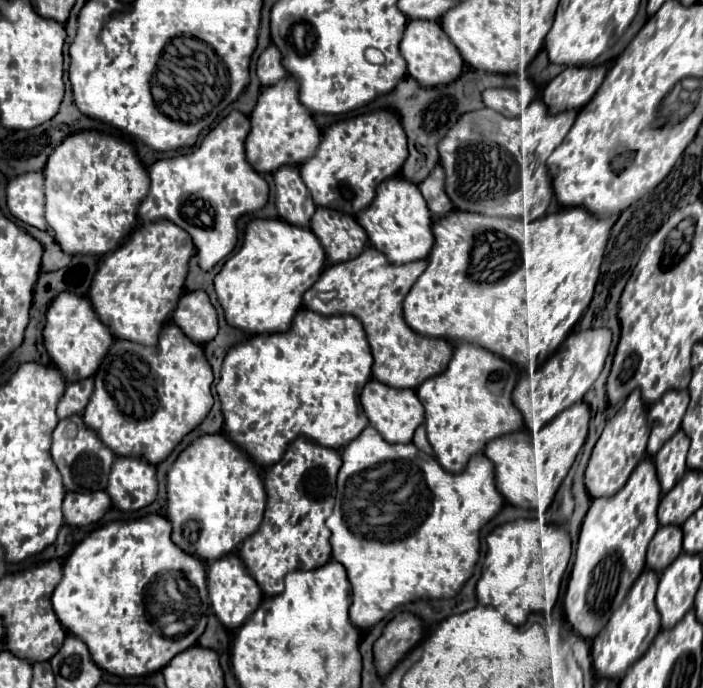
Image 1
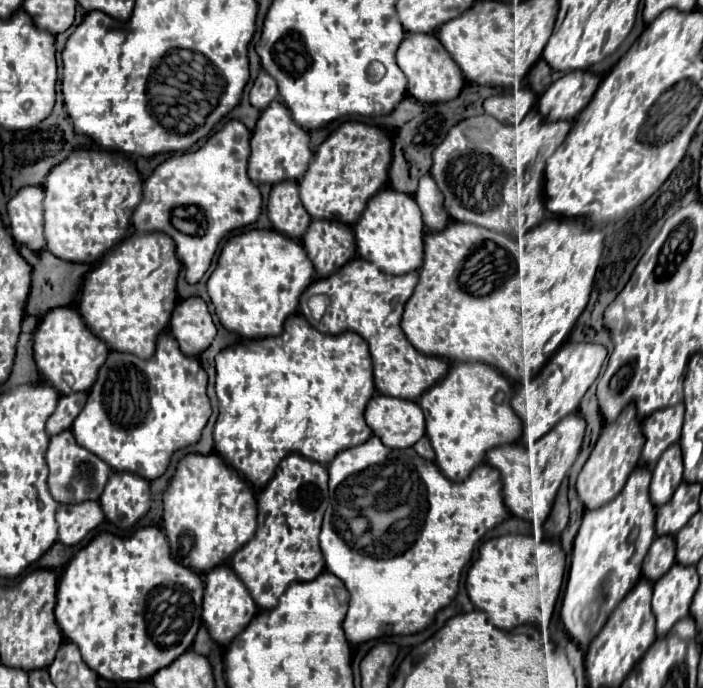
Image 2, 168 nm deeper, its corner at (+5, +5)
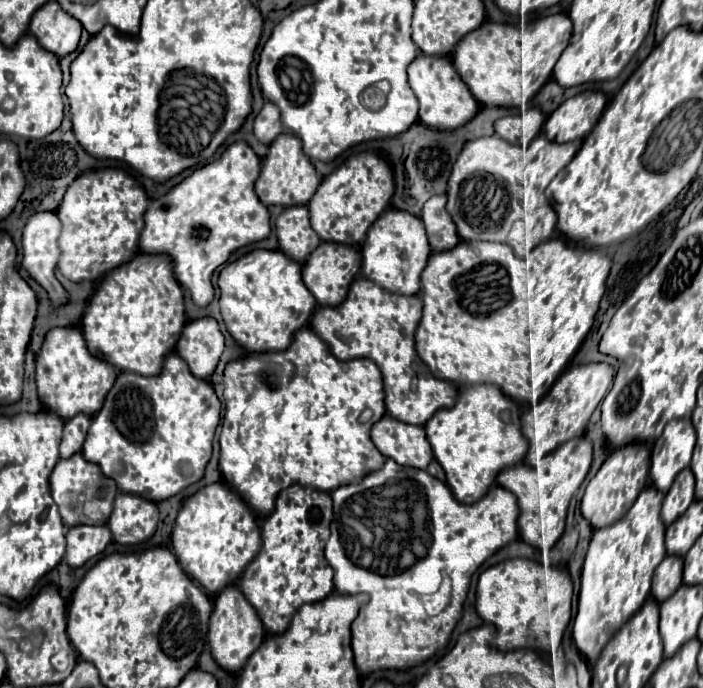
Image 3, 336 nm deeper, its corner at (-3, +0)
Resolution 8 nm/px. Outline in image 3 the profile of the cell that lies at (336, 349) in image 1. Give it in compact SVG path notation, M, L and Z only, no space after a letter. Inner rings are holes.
M308 327L300 329L294 335L292 345L282 353L262 353L262 355L248 355L244 359L232 361L226 365L224 369L224 419L222 419L222 431L220 431L220 473L222 479L228 487L232 487L240 499L252 509L256 511L260 517L268 517L274 511L274 503L276 497L282 489L290 487L290 485L302 485L302 487L310 487L310 489L318 489L324 493L332 493L334 489L346 485L346 483L360 483L368 473L382 469L384 465L384 455L374 447L372 439L370 439L370 429L376 421L380 421L386 415L386 407L384 407L384 389L382 389L382 373L376 367L374 361L370 359L352 359L352 361L338 361L330 347Z

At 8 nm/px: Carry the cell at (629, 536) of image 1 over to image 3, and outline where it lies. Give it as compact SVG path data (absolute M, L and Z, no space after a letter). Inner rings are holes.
M654 487L644 489L632 509L614 525L596 529L582 567L582 587L578 597L578 613L574 619L574 643L590 665L596 663L608 639L642 607L650 597L650 581L658 563L666 557L664 523L660 519L664 493Z

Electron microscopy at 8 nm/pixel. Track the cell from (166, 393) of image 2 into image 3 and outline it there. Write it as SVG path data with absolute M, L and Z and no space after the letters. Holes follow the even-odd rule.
M176 353L168 355L164 369L158 377L140 377L134 373L120 373L110 389L104 407L92 417L82 455L86 461L96 463L102 473L116 481L122 493L140 495L146 501L160 503L178 495L188 485L204 477L206 463L212 455L214 433L220 423L220 401L208 381L194 377L184 359Z

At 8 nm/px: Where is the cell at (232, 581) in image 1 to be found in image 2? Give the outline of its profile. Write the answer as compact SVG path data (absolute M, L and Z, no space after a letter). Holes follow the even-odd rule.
M216 566L214 570L210 570L210 574L204 576L204 584L206 590L202 620L208 624L208 632L218 644L228 644L256 616L258 606L250 598L250 592L246 590L244 582L234 574L234 570L230 570L230 566Z

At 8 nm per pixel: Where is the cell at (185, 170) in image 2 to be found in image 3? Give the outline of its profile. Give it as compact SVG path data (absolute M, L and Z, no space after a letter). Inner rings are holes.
M238 141L230 145L220 159L212 161L210 165L204 165L202 169L196 169L190 177L186 177L180 185L176 185L166 197L156 199L150 203L146 215L144 215L144 231L140 235L140 249L148 255L168 255L174 263L174 275L180 285L184 285L192 301L198 307L206 307L214 299L210 277L212 273L230 259L234 251L240 247L246 247L250 243L262 241L270 235L270 215L268 209L260 203L260 199L254 193L254 183L260 175L260 159L252 151L252 147L244 141ZM198 229L206 229L208 237L200 239Z

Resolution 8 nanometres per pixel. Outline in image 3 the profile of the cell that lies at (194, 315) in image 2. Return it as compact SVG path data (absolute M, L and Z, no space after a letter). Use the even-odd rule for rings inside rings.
M216 319L190 321L176 345L176 353L188 363L194 377L208 381L224 351L224 337Z

